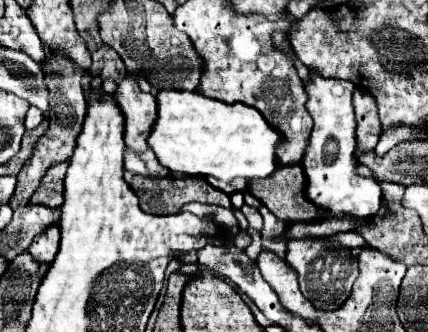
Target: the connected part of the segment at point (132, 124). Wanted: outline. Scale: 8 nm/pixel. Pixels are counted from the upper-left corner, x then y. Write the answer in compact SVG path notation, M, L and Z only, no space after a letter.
M124 76L114 92L124 116L124 144L134 152L148 148L146 138L156 118L156 98L152 92L142 92L134 76Z

